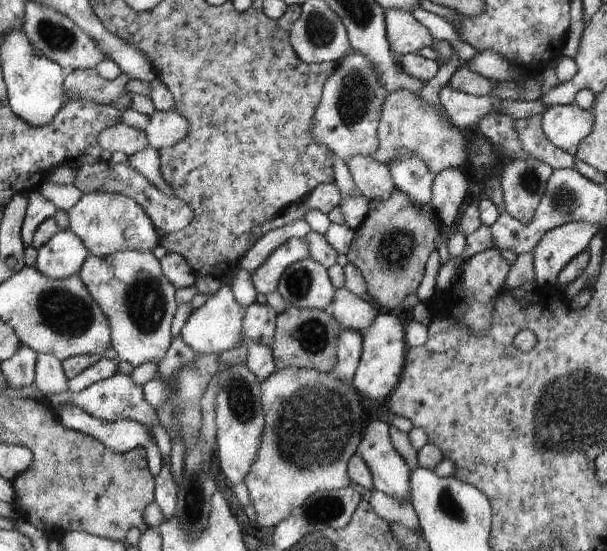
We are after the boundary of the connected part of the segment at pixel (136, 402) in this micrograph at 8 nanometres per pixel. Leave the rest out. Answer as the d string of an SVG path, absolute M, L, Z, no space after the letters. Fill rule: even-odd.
M115 374L106 380L95 383L80 392L72 392L68 389L67 392L47 398L49 405L58 403L67 403L72 401L75 406L82 409L91 417L96 417L104 422L116 422L119 420L135 420L137 423L147 427L150 435L154 438L154 442L160 449L163 460L170 465L170 455L172 442L169 439L167 430L159 425L155 410L148 404L147 400L143 399L142 387L136 386L130 378L130 375Z

